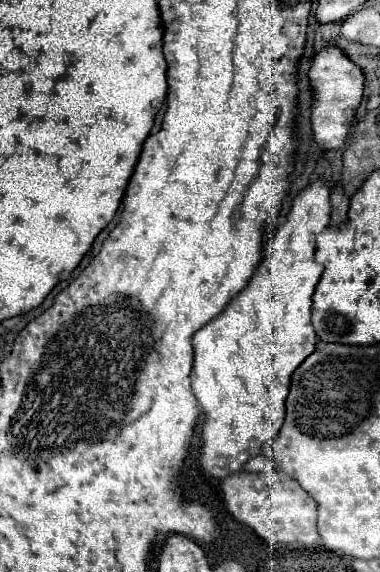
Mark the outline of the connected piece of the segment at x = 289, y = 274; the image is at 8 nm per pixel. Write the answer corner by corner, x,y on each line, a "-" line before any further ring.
317,179
313,183
309,183
307,187
303,187
297,197
293,199
291,203
291,209
287,213
287,219
285,223
281,223
275,231
266,230
263,239
263,257
255,269
255,275
249,279
247,287
223,309
221,315
217,315
215,319
211,319
207,325
203,325
195,335
193,335
193,347
195,347
195,363
193,363
193,371
191,371
191,379
193,379
193,393
201,405
201,411
205,415
205,421
203,421
203,429
201,429
201,449
199,449
199,467
203,473
215,477
215,479
225,479
229,477
231,473
237,473
241,471
241,467
255,455
259,455
263,451
263,445
267,445
281,429
283,425
283,417
285,417
285,397
289,393
289,379
291,379
291,373
299,367
301,361
305,361
313,349
315,349
315,331
313,331
313,325
311,325
311,295
315,291
315,285
317,281
321,279
321,273
323,273
323,265
315,263
313,259
313,253
315,253
315,235
323,233
325,225
329,223
329,213
331,213
331,187
325,179

